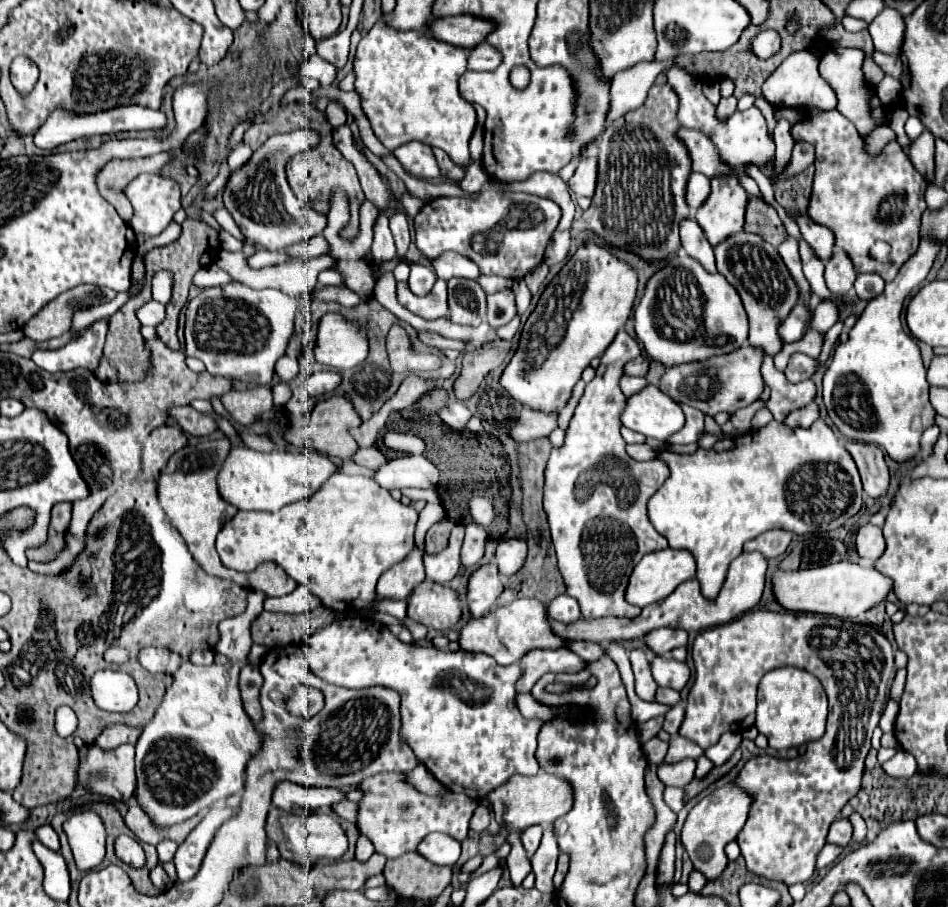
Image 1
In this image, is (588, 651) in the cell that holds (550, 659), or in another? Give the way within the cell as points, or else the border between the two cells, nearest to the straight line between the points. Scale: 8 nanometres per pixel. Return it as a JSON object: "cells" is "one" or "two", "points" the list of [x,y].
{"cells":"two","points":[[566,648],[572,650],[573,652],[576,652],[584,661],[587,661],[588,663]]}

